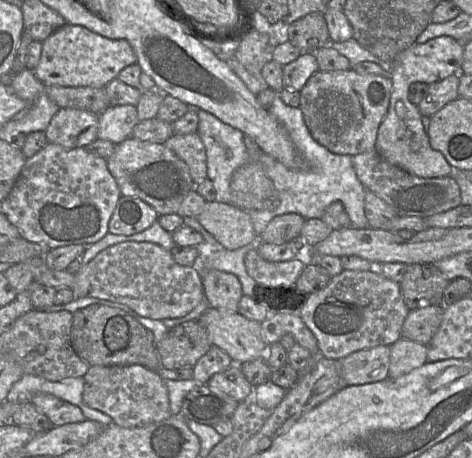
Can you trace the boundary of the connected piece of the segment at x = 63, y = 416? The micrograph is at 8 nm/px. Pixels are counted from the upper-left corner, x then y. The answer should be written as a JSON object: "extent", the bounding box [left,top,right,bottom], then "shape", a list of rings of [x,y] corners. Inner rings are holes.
{"extent":[30,393,86,426],"shape":[[[47,393],[31,395],[30,402],[46,415],[53,426],[77,423],[86,420],[79,407]]]}

